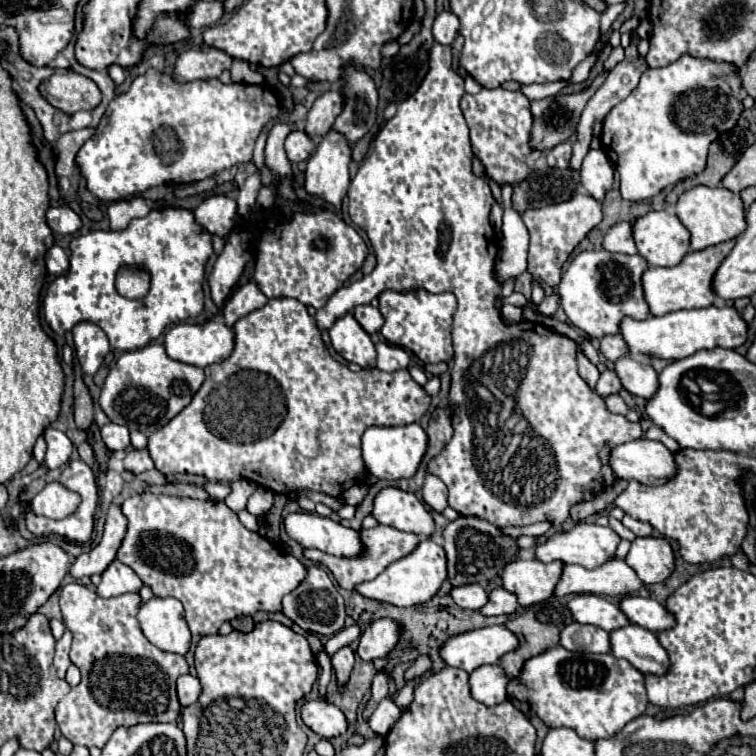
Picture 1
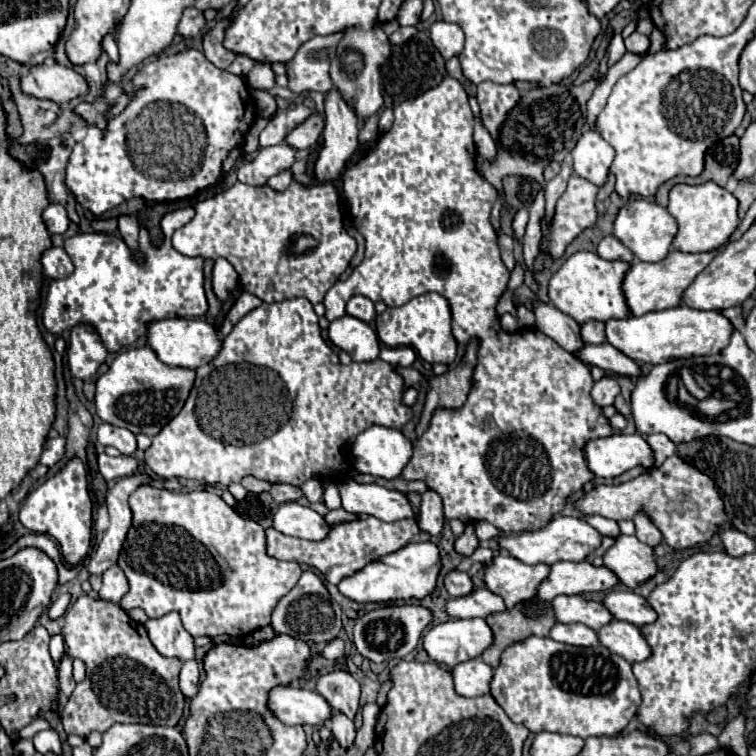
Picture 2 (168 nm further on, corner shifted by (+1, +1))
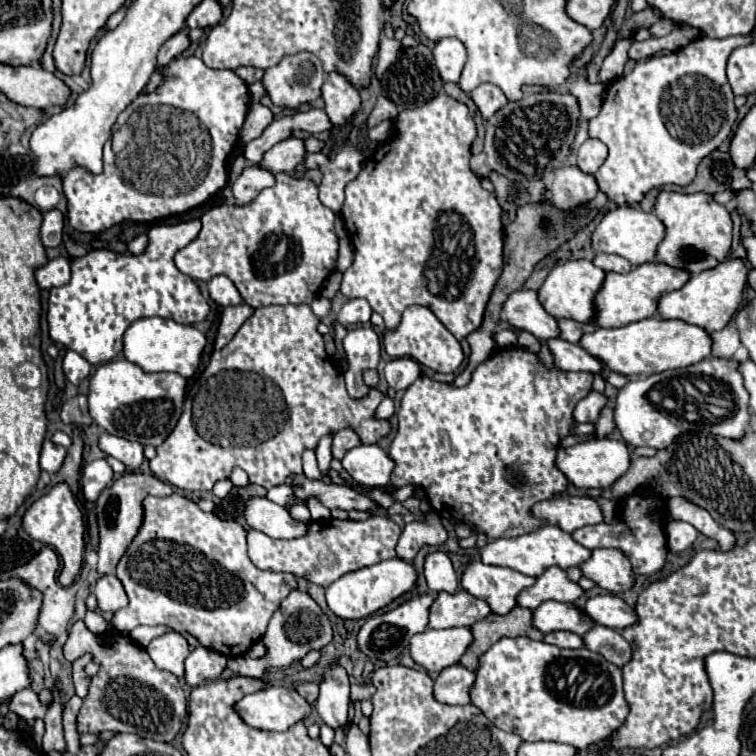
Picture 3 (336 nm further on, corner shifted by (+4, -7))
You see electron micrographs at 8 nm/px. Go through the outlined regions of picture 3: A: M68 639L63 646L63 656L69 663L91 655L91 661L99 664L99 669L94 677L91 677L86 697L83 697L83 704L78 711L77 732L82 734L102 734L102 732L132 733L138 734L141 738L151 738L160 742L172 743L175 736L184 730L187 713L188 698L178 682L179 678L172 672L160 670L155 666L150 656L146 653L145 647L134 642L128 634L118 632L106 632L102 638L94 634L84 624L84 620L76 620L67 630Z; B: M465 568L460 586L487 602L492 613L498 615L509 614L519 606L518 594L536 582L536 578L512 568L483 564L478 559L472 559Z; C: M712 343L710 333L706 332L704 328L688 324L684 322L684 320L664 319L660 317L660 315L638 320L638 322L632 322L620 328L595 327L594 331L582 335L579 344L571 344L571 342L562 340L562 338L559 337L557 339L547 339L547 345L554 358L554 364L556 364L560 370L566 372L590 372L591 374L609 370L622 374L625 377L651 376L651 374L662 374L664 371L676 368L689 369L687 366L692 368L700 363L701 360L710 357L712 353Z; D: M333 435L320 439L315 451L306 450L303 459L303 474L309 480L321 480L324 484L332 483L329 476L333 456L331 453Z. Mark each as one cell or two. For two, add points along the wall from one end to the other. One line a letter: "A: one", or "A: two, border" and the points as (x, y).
A: one
B: one
C: two, border (578, 345), (581, 345), (592, 355), (595, 355), (606, 369)
D: two, border (315, 451), (316, 465), (322, 478)

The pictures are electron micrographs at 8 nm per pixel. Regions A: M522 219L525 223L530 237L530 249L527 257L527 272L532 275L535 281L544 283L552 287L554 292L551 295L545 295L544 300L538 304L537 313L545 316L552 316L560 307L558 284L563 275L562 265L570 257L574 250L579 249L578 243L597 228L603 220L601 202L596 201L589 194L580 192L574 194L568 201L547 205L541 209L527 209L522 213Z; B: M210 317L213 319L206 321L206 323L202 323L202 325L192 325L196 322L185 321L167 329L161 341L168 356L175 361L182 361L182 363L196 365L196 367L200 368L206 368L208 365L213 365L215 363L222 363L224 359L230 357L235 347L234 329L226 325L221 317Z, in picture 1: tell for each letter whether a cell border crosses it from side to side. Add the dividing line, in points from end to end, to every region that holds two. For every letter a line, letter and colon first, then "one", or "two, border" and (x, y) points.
A: one
B: one

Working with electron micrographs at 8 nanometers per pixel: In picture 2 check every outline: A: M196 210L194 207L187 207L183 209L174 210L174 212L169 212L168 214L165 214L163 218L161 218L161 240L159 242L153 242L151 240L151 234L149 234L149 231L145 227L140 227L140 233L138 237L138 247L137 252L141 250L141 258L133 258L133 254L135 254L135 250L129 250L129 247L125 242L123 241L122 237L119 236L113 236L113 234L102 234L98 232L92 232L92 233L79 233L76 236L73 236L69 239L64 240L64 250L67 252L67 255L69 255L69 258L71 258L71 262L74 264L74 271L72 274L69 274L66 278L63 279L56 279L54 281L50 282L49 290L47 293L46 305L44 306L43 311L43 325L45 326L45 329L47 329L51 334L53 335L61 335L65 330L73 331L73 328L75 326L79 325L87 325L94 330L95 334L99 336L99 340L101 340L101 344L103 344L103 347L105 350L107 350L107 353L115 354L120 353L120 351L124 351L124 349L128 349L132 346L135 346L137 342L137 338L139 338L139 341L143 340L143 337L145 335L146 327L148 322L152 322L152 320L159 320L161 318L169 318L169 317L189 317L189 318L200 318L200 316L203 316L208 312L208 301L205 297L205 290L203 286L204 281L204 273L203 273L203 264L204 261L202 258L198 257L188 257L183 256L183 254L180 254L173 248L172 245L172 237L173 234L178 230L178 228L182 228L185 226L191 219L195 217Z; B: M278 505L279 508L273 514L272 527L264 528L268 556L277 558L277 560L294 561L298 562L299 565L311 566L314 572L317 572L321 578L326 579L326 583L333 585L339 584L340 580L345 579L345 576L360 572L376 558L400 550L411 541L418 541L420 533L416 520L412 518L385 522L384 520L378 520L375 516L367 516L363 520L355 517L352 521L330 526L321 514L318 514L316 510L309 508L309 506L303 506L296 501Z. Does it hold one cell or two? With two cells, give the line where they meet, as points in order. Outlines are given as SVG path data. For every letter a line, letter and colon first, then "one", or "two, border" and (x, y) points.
A: one
B: two, border (330, 526), (324, 538), (317, 540), (287, 535), (271, 527)

